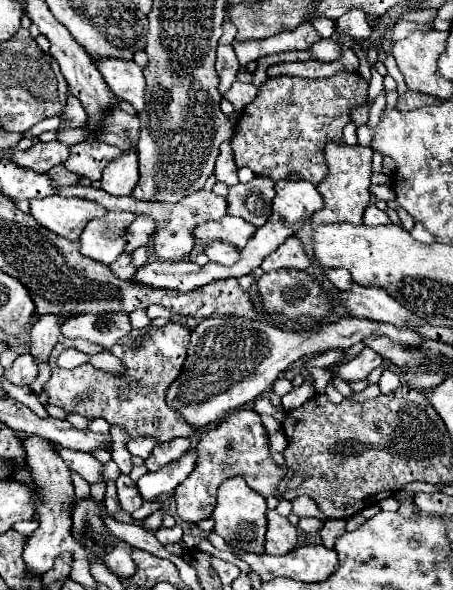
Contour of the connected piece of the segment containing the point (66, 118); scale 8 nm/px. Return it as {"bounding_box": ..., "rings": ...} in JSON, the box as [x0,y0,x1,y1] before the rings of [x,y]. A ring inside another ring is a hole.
{"bounding_box":[60,94,86,128],"rings":[[[68,94],[68,104],[66,104],[64,114],[60,118],[62,118],[62,122],[68,122],[70,128],[82,128],[84,126],[86,114],[84,114],[84,108],[80,106],[80,102],[76,102],[76,96]]]}

